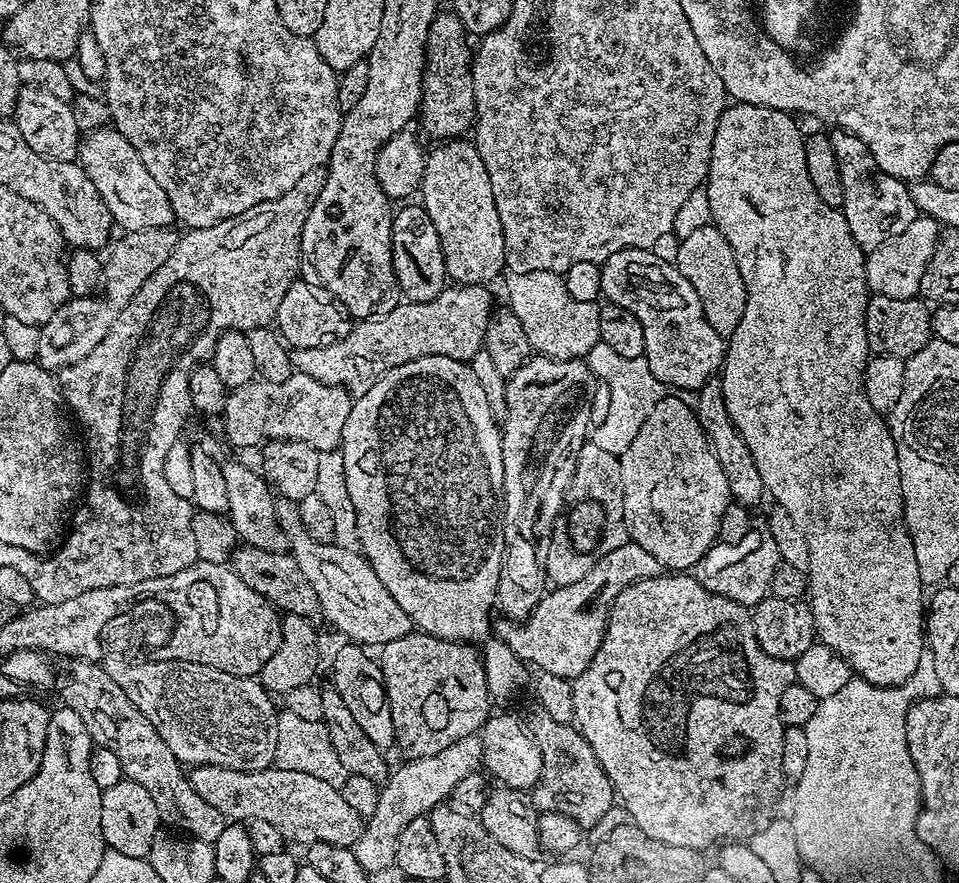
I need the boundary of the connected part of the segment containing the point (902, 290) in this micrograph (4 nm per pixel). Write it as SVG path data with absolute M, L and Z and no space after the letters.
M920 214L917 215L914 222L910 222L910 226L906 226L906 230L902 230L902 234L882 242L882 246L878 246L873 252L867 253L864 262L864 273L868 279L868 288L875 295L885 296L886 298L913 299L920 291L920 283L922 282L922 274L926 270L926 262L930 262L930 258L934 254L936 244L940 240L941 231L942 225L937 220Z

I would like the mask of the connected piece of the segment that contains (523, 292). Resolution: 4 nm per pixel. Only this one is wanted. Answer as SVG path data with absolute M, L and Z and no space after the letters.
M550 271L513 273L506 284L506 296L523 339L539 355L553 360L584 358L599 343L600 309L594 302L574 301L567 294L563 277Z

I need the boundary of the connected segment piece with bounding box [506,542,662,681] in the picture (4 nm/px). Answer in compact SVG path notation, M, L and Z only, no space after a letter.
M631 542L618 546L617 549L597 559L593 566L586 570L586 574L582 574L582 578L578 578L578 582L561 584L545 591L528 618L510 627L512 629L509 630L508 637L506 637L509 652L516 656L517 661L529 660L534 667L541 668L538 669L541 673L560 676L564 680L575 680L582 674L582 670L586 670L586 666L597 653L598 646L604 637L604 628L608 625L605 609L611 605L612 599L618 594L622 594L622 590L626 590L626 586L639 580L654 578L661 575L661 572L661 564L652 554L646 554L646 550L642 550L642 546Z

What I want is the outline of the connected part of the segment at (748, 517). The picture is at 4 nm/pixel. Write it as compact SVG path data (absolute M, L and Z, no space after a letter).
M729 506L724 511L716 543L706 550L694 569L696 580L711 596L728 598L749 610L769 596L770 578L774 578L774 570L782 562L767 519L756 514L746 508Z

